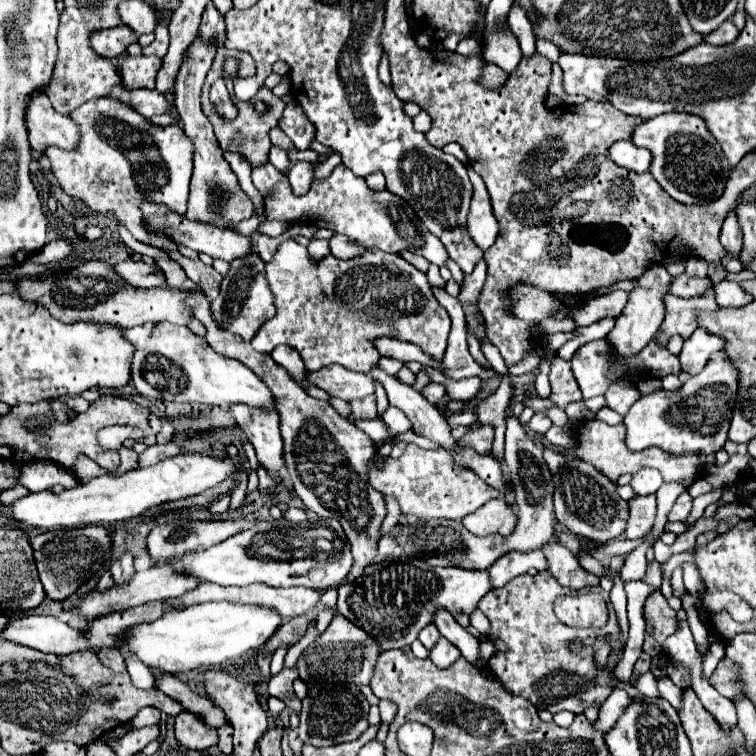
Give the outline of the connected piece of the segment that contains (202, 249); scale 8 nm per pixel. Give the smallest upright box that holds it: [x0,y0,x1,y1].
[142,205,254,263]

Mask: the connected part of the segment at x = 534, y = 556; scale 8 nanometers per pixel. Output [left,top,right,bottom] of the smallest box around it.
[488,549,548,589]

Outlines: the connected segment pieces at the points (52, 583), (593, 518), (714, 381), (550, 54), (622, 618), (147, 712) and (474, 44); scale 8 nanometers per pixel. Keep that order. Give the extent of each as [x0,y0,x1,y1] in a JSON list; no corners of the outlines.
[[30,525,112,601],[542,447,628,543],[624,353,738,455],[536,37,560,63],[610,575,628,639],[132,709,160,729],[456,37,480,55]]

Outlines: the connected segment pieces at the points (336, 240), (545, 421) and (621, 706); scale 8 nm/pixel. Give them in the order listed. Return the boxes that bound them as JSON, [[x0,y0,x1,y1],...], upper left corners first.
[[332,235,366,259],[528,413,552,435],[594,687,628,733]]

